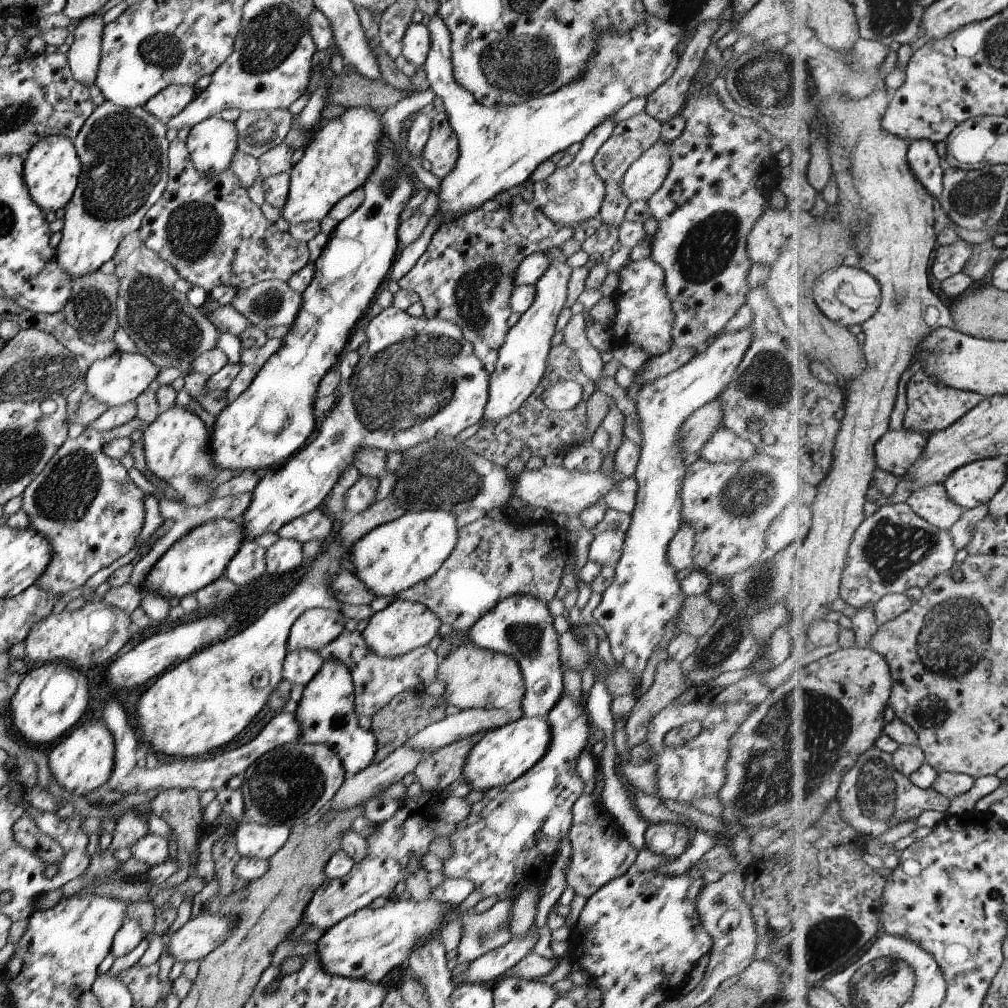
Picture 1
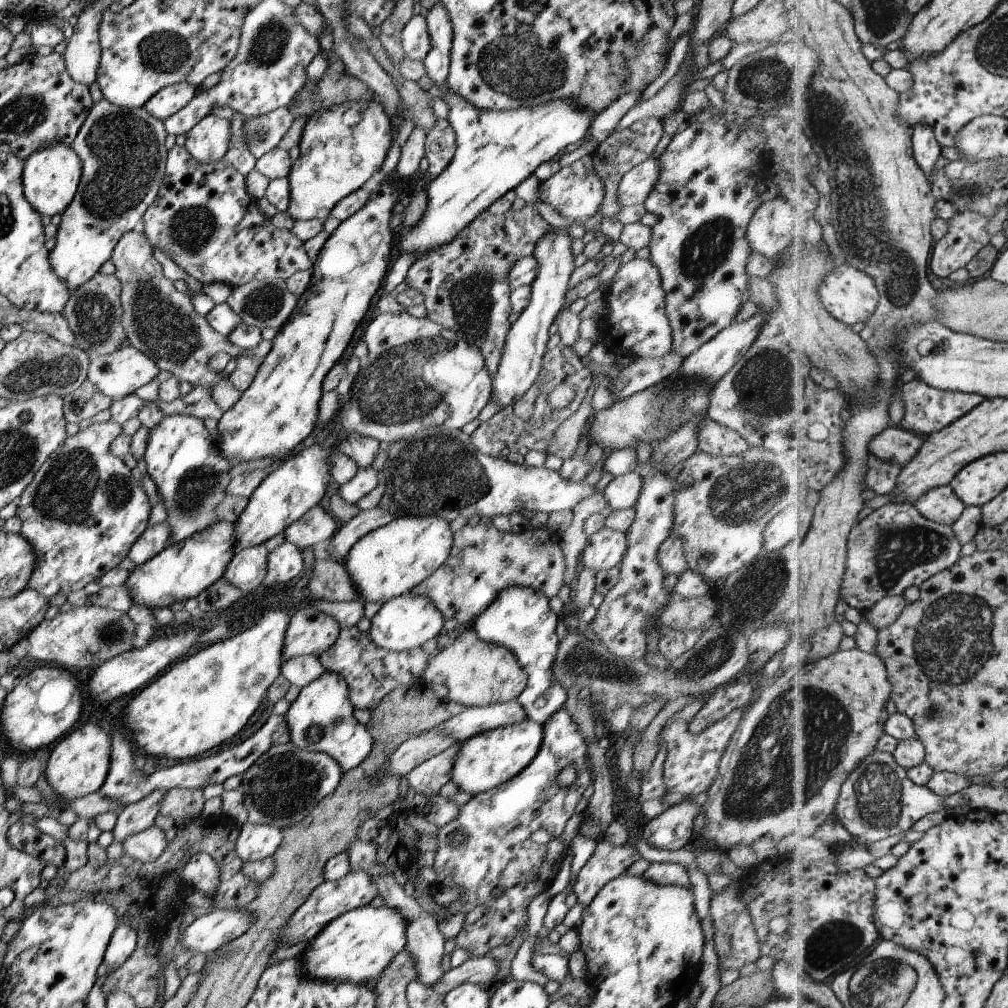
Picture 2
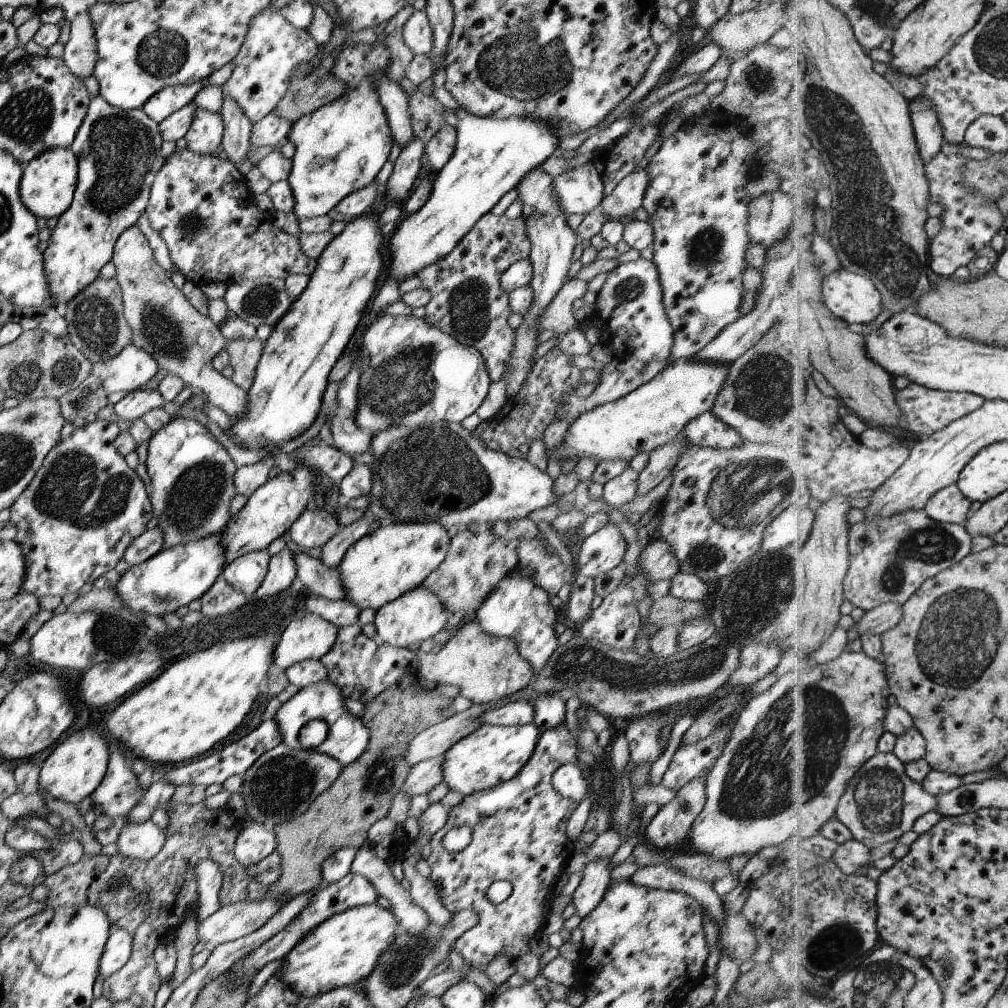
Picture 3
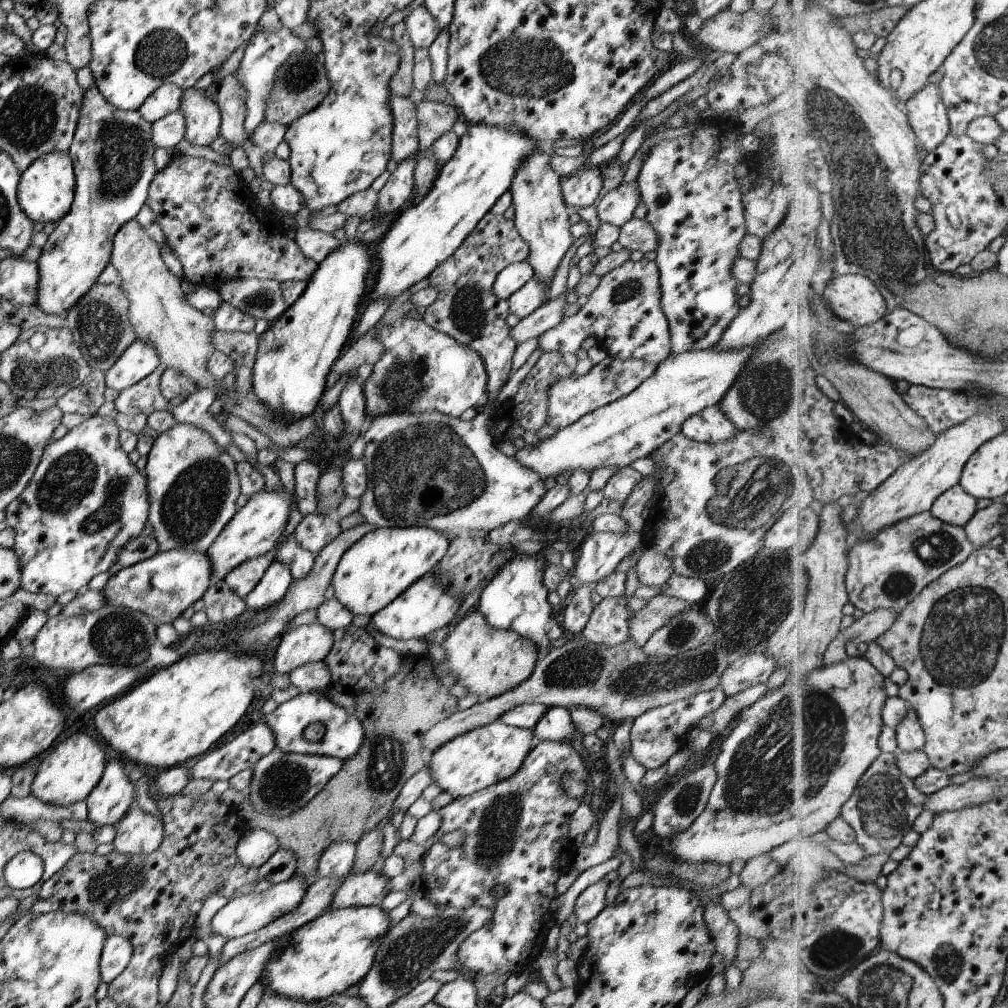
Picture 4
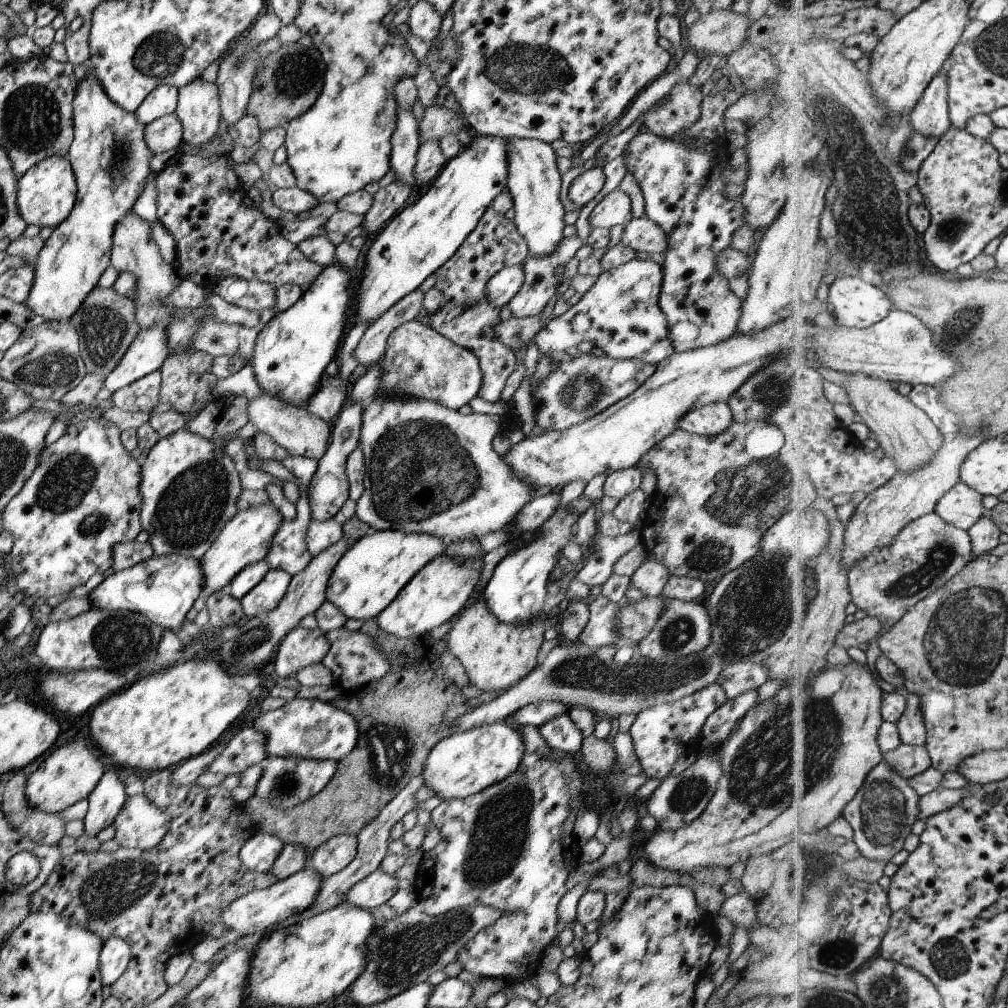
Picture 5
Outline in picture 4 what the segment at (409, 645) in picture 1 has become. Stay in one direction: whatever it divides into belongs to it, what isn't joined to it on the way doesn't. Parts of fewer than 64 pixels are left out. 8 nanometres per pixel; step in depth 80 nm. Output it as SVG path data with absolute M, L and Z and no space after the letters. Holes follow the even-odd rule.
M427 572L390 604L373 614L371 622L380 634L395 640L425 639L430 632L451 625L460 605L459 600L449 595L441 584L437 584L437 578Z

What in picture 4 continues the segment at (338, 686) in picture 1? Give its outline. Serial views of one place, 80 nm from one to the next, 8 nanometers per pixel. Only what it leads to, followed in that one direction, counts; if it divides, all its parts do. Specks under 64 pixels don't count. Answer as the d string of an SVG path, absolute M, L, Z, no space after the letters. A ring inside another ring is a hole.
M323 689L300 692L289 701L280 703L271 714L263 715L260 722L271 728L275 736L275 747L282 752L334 757L341 762L349 760L361 748L365 736L365 730L354 714L347 714L343 708L331 702ZM311 722L319 722L325 728L321 740L317 742L307 742L303 738L303 730Z

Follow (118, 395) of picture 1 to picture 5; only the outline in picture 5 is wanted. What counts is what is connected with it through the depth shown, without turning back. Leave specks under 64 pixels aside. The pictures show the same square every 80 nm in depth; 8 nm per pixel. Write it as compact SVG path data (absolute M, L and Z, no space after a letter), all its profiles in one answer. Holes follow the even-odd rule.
M161 323L140 328L115 369L104 378L103 387L113 393L157 371L168 356L165 328Z

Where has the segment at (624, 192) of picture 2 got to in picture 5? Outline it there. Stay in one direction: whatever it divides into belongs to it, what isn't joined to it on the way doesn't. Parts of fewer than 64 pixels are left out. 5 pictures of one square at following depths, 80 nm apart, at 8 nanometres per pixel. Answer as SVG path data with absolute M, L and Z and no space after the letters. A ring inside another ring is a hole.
M615 188L594 206L588 215L591 230L608 229L615 224L626 225L631 220L629 198L621 189Z

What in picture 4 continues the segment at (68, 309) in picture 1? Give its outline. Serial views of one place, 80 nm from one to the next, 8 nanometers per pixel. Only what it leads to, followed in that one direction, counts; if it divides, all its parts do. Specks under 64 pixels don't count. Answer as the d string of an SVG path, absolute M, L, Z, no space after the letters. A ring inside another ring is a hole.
M95 282L64 315L64 325L71 332L75 346L89 364L90 370L105 372L135 340L135 334L127 320L127 298L117 282Z

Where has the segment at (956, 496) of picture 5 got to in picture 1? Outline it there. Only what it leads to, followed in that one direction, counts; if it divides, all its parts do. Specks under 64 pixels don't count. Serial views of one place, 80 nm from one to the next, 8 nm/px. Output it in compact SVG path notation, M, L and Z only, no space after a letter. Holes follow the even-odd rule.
M941 484L913 489L906 503L922 518L941 529L952 529L963 514L961 506L949 498L945 486Z

